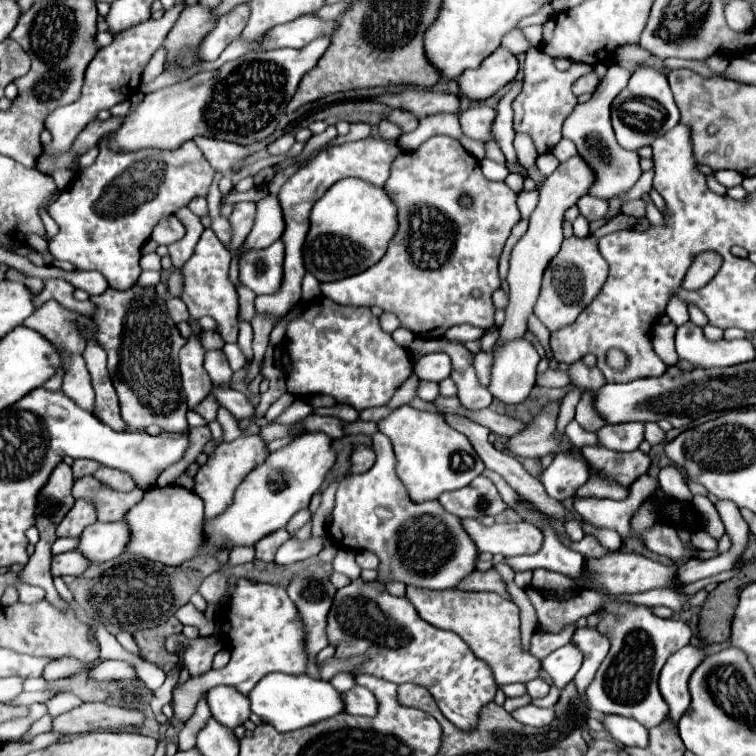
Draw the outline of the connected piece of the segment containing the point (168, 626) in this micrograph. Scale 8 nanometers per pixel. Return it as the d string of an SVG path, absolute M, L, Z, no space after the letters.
M171 616L165 624L157 626L157 628L135 632L133 638L141 646L141 656L145 660L149 660L149 662L161 666L165 672L169 672L179 662L179 658L175 654L167 652L165 640L179 632L181 632L181 622L175 616Z

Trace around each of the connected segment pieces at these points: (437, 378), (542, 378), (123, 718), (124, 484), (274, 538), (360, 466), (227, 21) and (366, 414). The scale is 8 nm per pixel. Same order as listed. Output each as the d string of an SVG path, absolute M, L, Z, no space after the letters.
M427 354L415 362L415 374L419 380L441 382L451 374L451 360L447 354Z
M547 370L545 374L537 376L539 386L571 386L571 378L567 372L561 370Z
M81 704L57 718L53 718L51 732L57 734L81 734L91 730L113 730L113 728L135 728L141 726L143 714L135 708L111 706L111 704Z
M101 466L97 472L95 472L95 478L101 480L103 484L111 486L111 488L117 488L117 490L133 490L135 488L135 482L129 478L129 474L125 472L119 472L115 468L107 468L107 466Z
M277 530L277 532L265 536L263 540L259 540L259 542L255 544L255 558L257 558L257 560L271 562L271 560L275 558L277 548L279 548L287 538L289 538L289 534L287 534L285 530Z
M357 446L351 454L351 472L363 474L375 464L375 452L367 446Z
M239 4L233 10L229 10L227 14L223 14L219 18L217 26L209 32L209 36L203 40L203 44L199 48L201 60L207 60L207 62L217 60L219 54L227 48L227 44L231 44L231 40L239 38L247 20L249 20L249 4Z
M383 406L381 408L365 408L363 412L359 412L359 420L373 420L373 422L377 422L377 420L381 420L381 418L385 418L387 414L391 412L391 408Z

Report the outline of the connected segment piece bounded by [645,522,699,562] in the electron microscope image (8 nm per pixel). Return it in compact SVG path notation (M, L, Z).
M657 522L657 524L651 526L649 532L645 532L645 546L651 552L667 556L671 562L679 562L685 556L695 558L695 554L699 552L691 544L685 544L679 538L677 530L671 524L665 524L665 522Z

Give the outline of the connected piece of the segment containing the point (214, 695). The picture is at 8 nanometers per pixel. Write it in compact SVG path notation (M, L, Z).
M217 686L207 696L211 714L219 724L225 724L225 728L237 728L245 720L249 720L249 700L241 692L237 692L233 686Z

